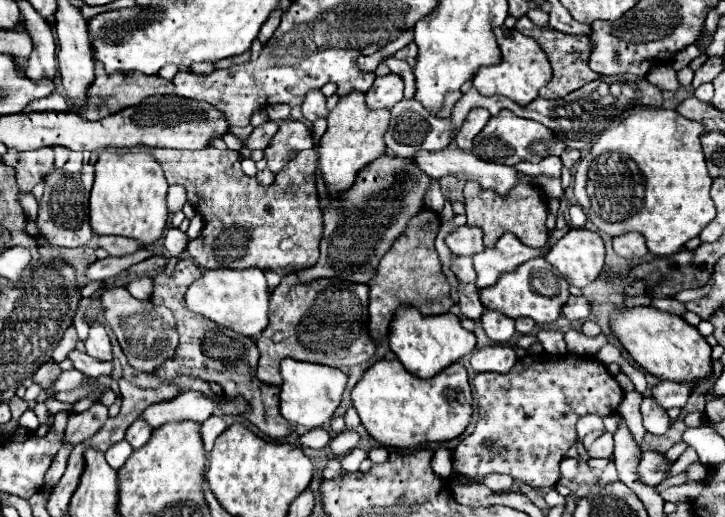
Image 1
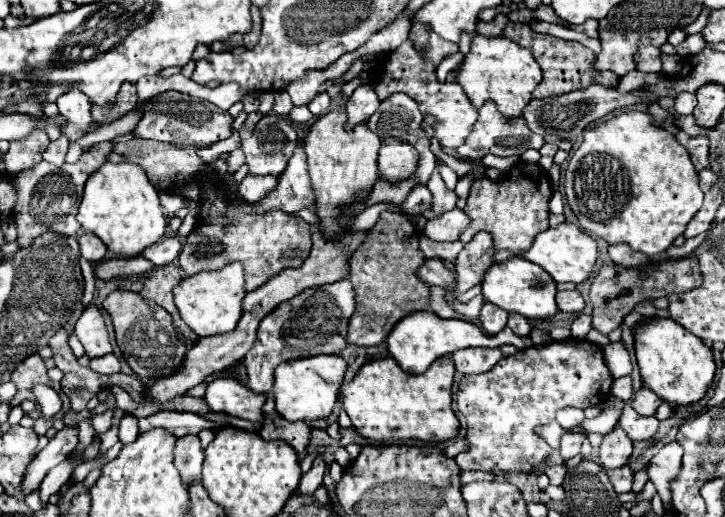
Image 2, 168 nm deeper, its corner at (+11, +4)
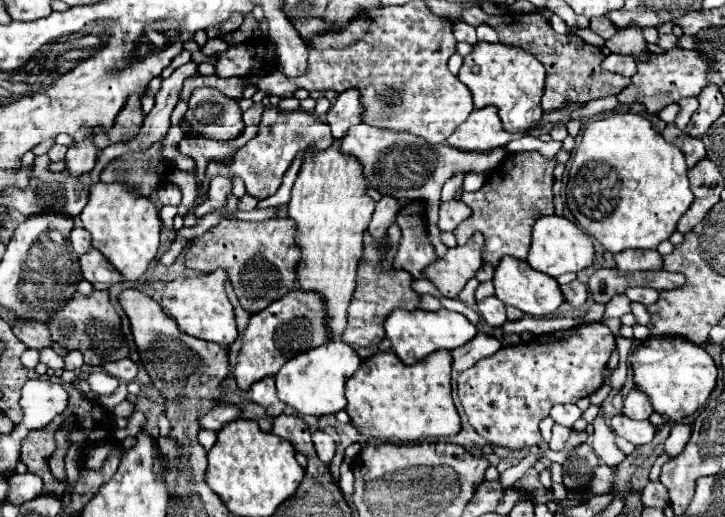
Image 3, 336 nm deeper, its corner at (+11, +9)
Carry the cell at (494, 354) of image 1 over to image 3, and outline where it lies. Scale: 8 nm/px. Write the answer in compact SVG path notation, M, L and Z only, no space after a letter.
M477 333L469 343L457 347L451 351L453 355L453 369L455 371L465 371L469 367L473 367L477 361L495 355L499 349L503 347L503 343L497 337L485 335L485 333Z

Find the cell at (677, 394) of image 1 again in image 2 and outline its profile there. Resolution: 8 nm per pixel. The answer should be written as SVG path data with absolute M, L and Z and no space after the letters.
M641 388L639 392L635 392L635 396L633 396L633 400L629 404L641 416L655 416L655 412L657 412L657 408L661 404L661 398L657 394L649 392L647 388Z

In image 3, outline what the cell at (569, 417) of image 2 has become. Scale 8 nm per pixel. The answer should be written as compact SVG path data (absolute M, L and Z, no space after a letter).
M557 405L551 409L551 417L555 419L555 423L565 425L565 427L573 427L573 423L581 417L581 411L577 405Z

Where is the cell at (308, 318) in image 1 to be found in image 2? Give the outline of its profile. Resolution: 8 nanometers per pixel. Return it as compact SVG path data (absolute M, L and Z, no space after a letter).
M349 278L341 282L325 284L321 288L309 288L289 302L279 304L271 314L267 314L257 332L253 348L245 354L243 366L247 370L245 386L253 392L267 394L273 388L273 370L287 360L309 358L319 354L339 354L347 342L347 324L355 310L355 296Z

